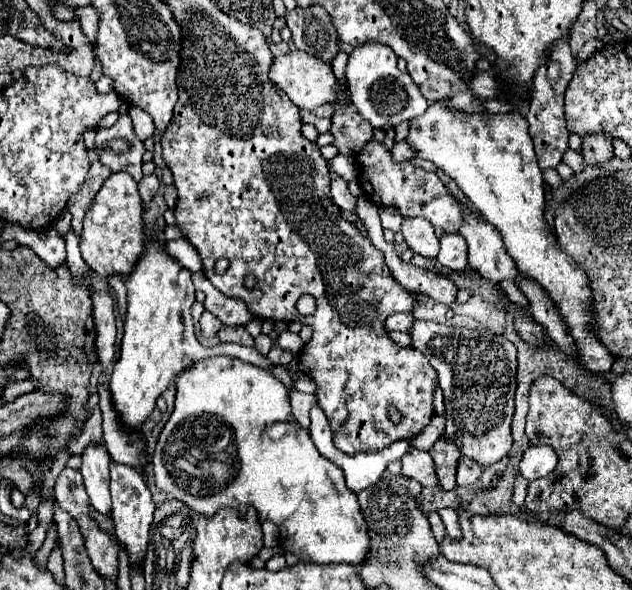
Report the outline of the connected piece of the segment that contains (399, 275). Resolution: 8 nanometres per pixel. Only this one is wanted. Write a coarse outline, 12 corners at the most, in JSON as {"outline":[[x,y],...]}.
{"outline":[[382,237],[374,239],[394,279],[436,303],[456,303],[456,285],[406,265]]}

